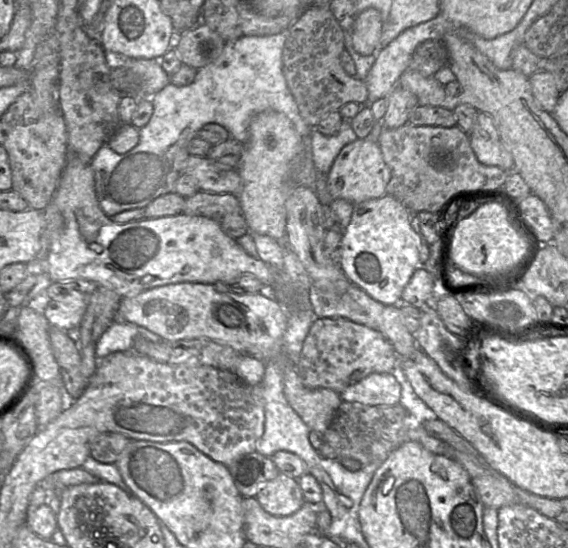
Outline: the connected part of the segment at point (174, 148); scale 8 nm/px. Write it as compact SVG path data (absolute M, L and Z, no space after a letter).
M289 29L271 36L244 36L226 42L220 56L212 63L197 70L194 81L179 87L170 82L169 75L158 59L135 59L117 54L106 53L106 59L111 68L124 68L137 78L137 91L131 95L135 98L151 97L153 114L148 124L139 129L138 144L125 154L117 154L105 143L95 154L91 161L94 171L95 192L99 206L103 213L111 218L121 212L145 208L156 198L174 193L176 180L182 174L184 163L190 156L189 142L197 137L198 131L208 123L223 126L230 137L245 143L249 135L249 126L252 118L266 110L274 110L285 114L293 123L303 142L303 151L295 157L289 168L291 182L303 185L315 192L317 169L312 154L311 133L314 127L309 126L299 113L296 101L288 88L283 72L283 49Z

